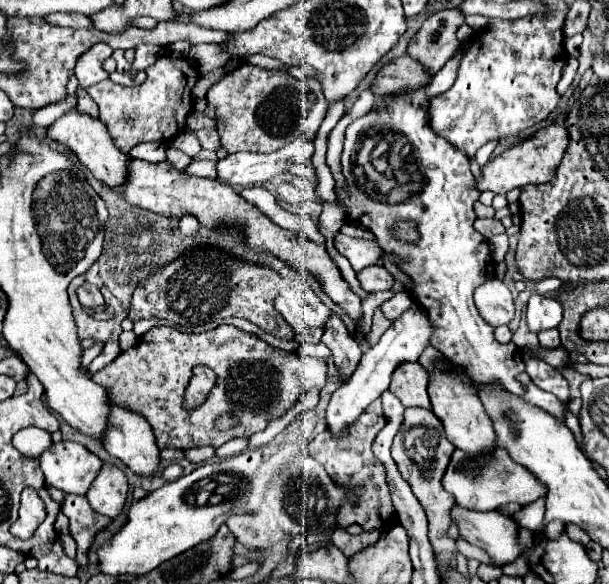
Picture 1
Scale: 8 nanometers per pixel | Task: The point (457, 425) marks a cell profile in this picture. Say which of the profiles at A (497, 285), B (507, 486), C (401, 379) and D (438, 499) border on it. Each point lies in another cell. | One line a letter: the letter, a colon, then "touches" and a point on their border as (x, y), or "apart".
A: apart
B: touches (475, 454)
C: touches (428, 393)
D: touches (443, 428)

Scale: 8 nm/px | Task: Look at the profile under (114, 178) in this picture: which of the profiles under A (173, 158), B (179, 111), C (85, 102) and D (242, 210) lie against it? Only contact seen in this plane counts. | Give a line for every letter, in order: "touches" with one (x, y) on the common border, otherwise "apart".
A: apart
B: touches (111, 138)
C: touches (81, 111)
D: touches (125, 176)

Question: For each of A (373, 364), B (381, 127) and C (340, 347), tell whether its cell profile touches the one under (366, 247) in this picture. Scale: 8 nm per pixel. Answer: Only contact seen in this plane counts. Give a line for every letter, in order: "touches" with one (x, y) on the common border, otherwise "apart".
A: apart
B: touches (380, 244)
C: apart

